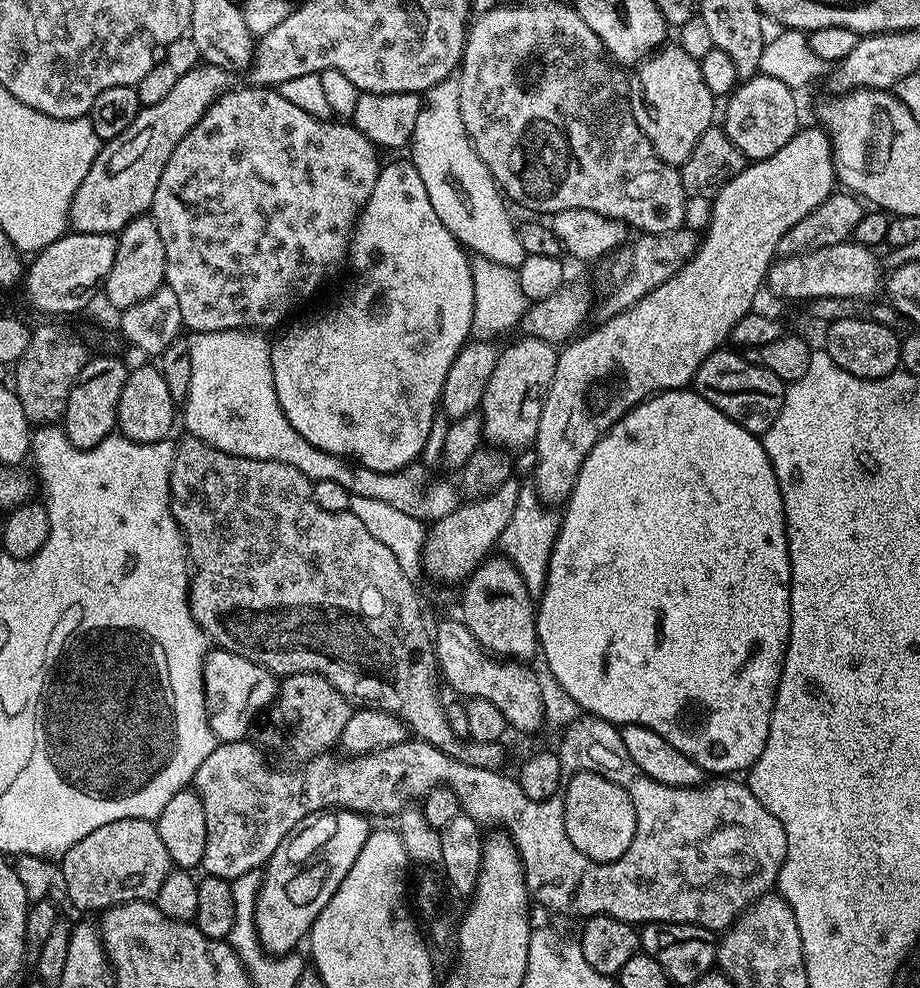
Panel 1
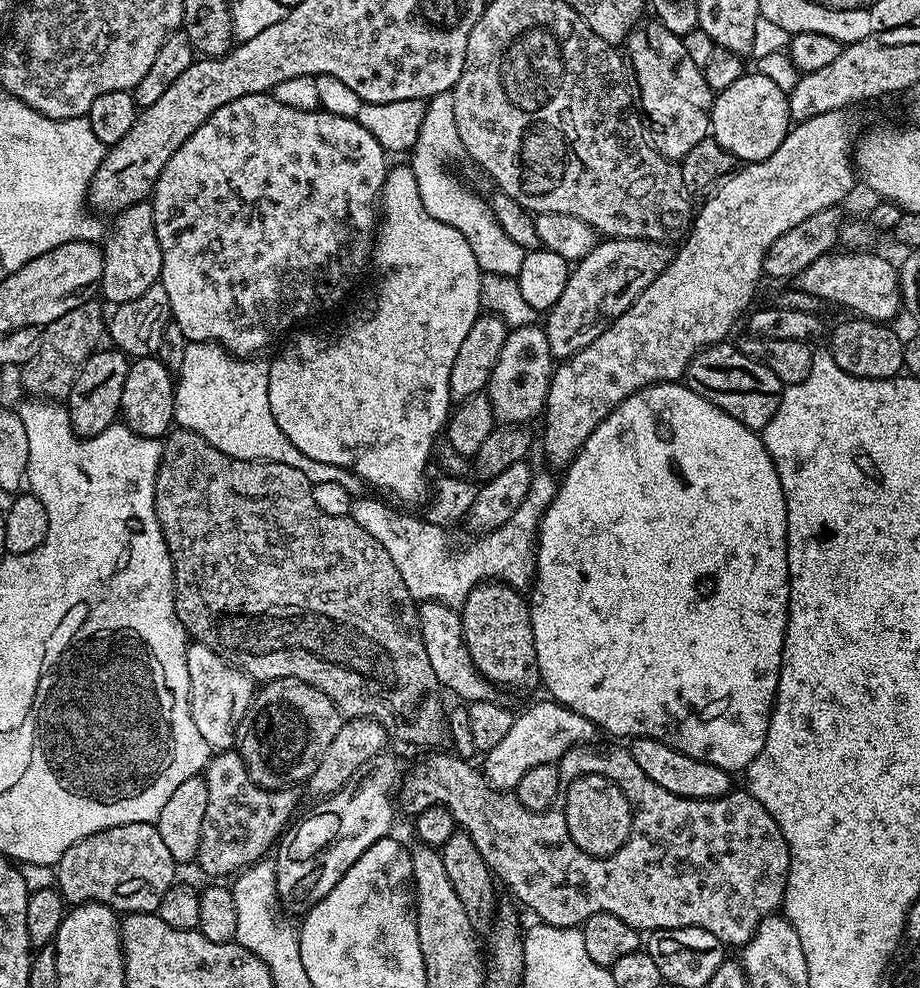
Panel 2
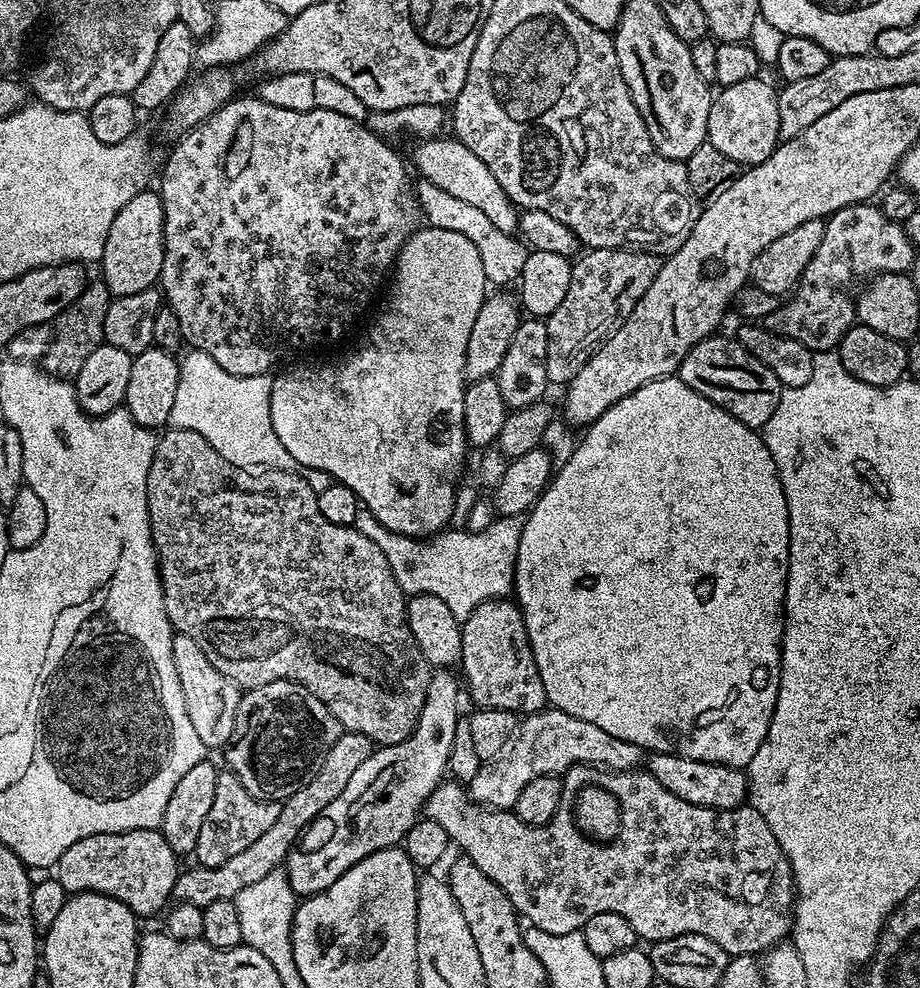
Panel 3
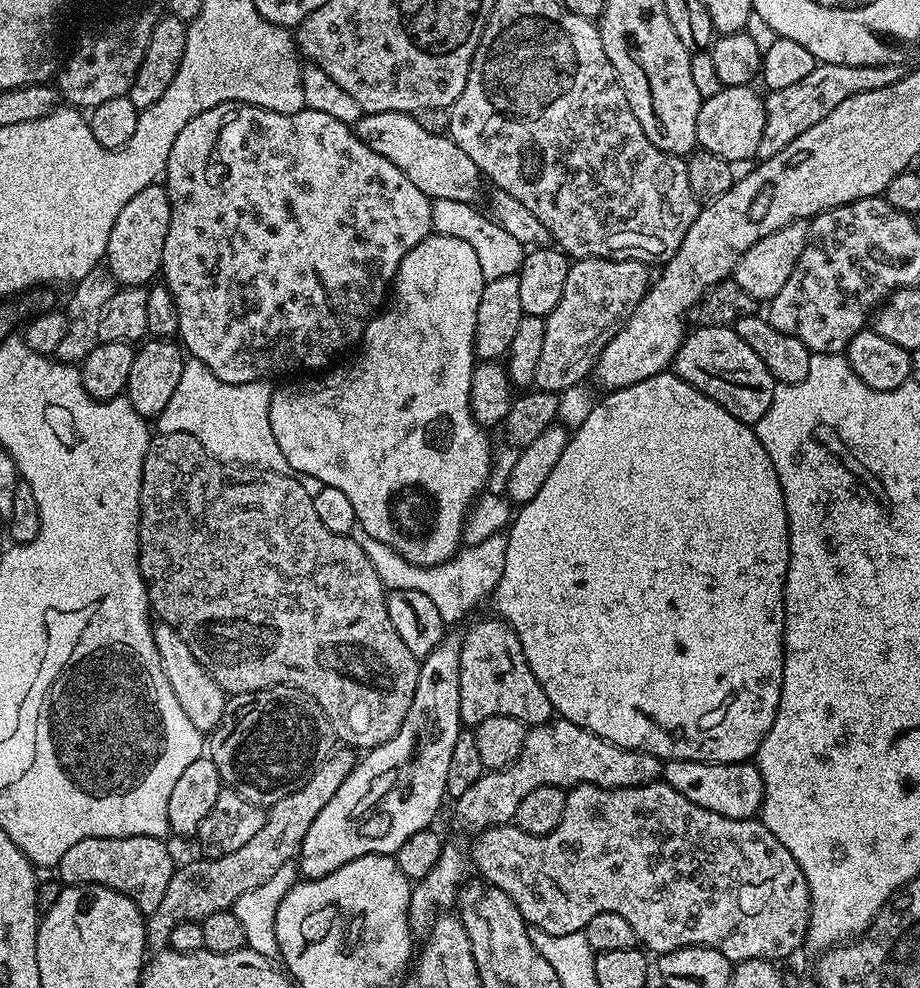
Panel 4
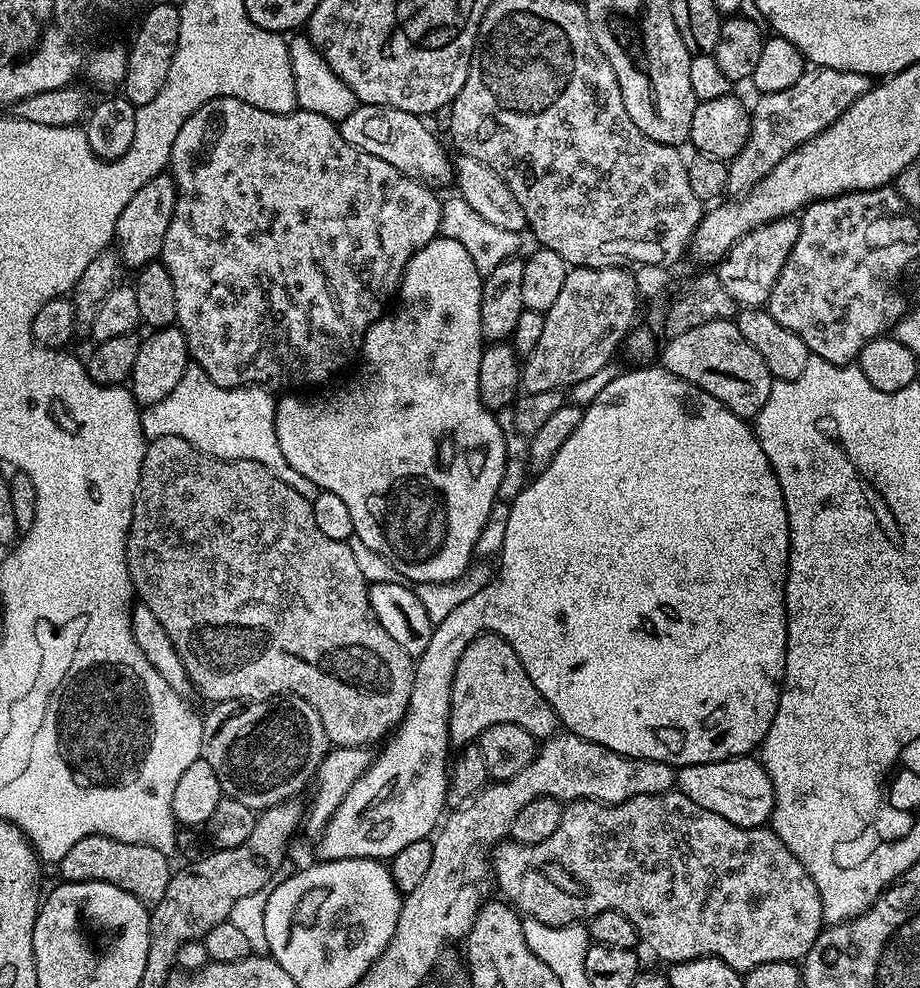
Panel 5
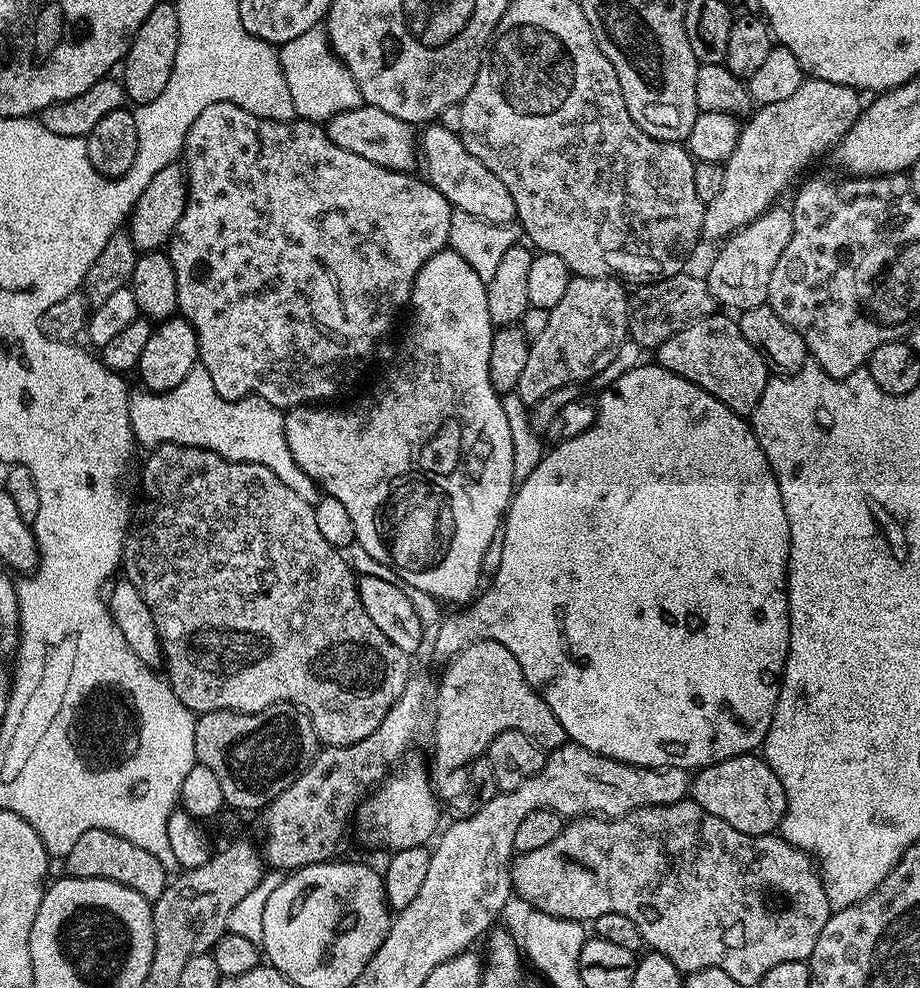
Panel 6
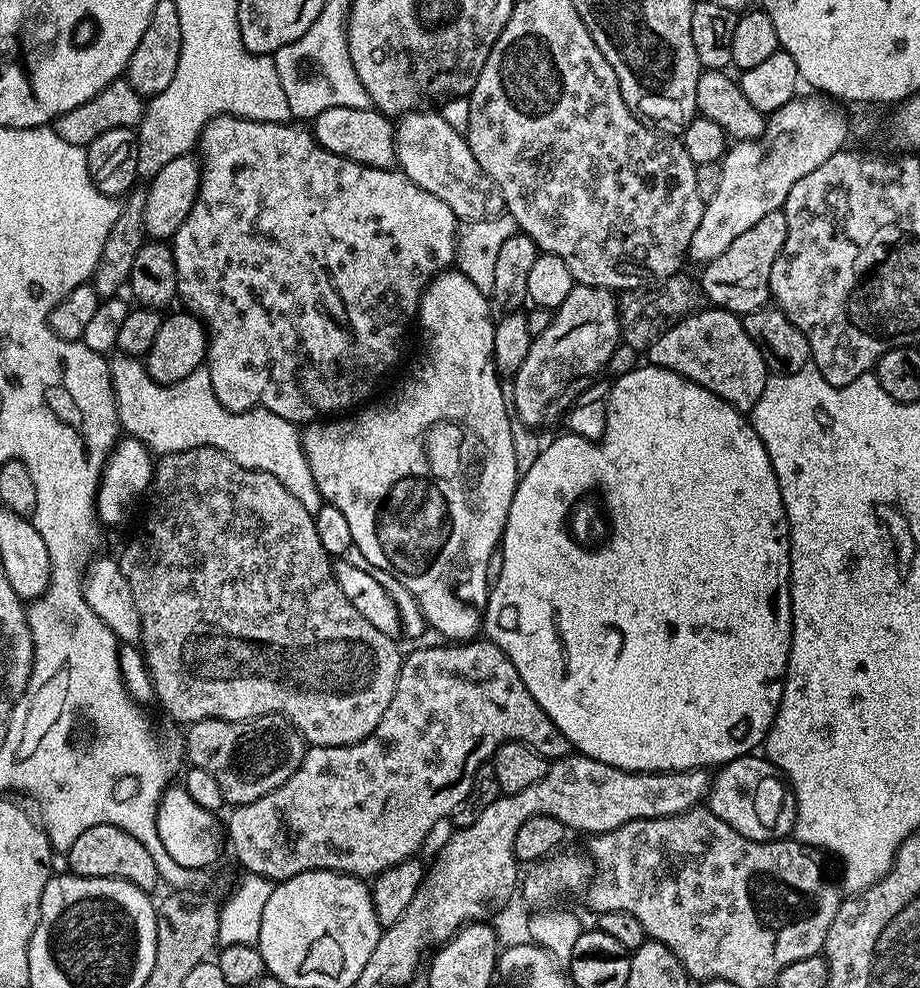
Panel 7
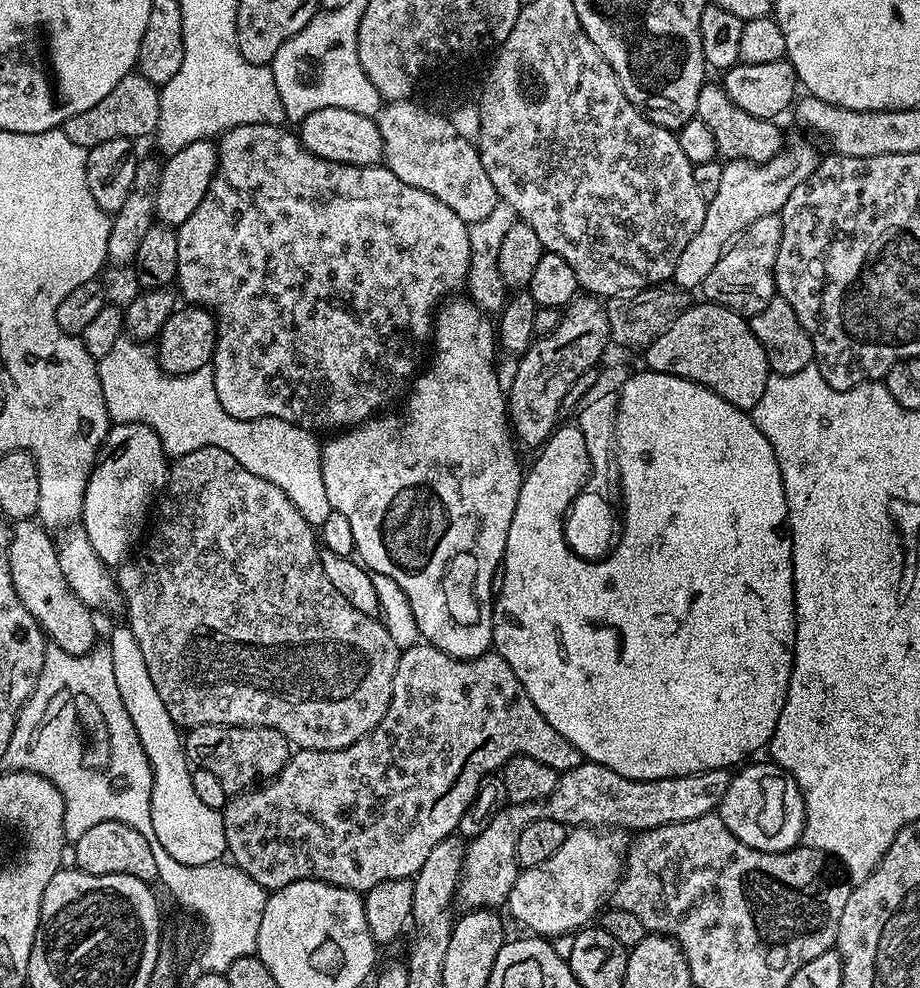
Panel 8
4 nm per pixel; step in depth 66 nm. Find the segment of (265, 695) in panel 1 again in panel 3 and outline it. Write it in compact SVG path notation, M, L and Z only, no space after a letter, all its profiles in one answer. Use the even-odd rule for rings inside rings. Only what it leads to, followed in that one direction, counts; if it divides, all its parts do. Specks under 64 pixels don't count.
M175 633L172 638L172 657L179 682L182 684L186 714L189 715L198 738L207 749L225 747L232 739L233 722L242 695L241 689L209 662L201 647L192 638Z

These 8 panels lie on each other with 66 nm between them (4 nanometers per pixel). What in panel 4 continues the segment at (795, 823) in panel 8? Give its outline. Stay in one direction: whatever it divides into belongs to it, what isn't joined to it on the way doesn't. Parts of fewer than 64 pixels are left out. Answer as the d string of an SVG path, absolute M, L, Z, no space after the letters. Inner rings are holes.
M670 760L663 765L662 780L674 790L678 790L682 798L690 798L694 806L714 810L714 814L722 814L726 818L751 820L764 805L762 774L752 762L707 764L693 760Z

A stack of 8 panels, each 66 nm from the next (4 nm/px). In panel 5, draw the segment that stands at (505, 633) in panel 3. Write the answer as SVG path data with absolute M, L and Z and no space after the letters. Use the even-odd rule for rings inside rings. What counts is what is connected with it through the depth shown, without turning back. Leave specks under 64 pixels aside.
M485 634L470 642L456 663L448 713L448 735L453 745L467 746L479 741L480 735L490 730L490 726L499 724L522 726L522 730L540 742L558 732L556 712L550 702L538 694L534 682L530 682L518 654L501 636Z

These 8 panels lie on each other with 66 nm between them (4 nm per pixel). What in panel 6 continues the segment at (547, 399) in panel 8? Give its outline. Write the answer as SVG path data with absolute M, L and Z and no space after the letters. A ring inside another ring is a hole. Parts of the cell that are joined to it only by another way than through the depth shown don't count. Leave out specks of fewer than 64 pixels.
M577 276L566 286L566 294L558 301L548 314L548 325L531 341L530 358L526 358L526 366L522 369L522 378L518 378L517 394L522 402L531 406L538 403L546 394L558 390L558 386L580 384L591 381L607 363L617 347L629 335L628 318L630 295L620 284L619 279L611 276Z

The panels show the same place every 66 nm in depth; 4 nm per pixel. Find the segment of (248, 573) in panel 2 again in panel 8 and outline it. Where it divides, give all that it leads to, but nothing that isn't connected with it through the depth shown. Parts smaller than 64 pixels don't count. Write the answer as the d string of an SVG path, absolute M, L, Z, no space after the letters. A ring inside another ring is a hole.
M206 446L171 461L168 483L159 497L154 520L155 516L156 525L148 541L144 545L141 543L134 554L129 555L115 569L114 575L120 586L123 611L128 611L126 625L138 640L139 649L146 658L146 667L150 670L151 681L173 722L184 730L207 724L226 724L229 728L273 728L284 735L289 744L309 752L349 748L376 729L390 706L394 670L398 666L401 649L396 647L394 638L390 638L384 623L376 616L367 616L362 614L362 610L354 610L354 606L350 606L350 602L346 602L346 598L334 590L330 578L326 578L326 570L322 570L318 536L313 525L306 522L294 502L290 502L290 498L286 498L278 486L258 478L256 474L250 474L250 470L230 458L226 450L218 450L218 446Z

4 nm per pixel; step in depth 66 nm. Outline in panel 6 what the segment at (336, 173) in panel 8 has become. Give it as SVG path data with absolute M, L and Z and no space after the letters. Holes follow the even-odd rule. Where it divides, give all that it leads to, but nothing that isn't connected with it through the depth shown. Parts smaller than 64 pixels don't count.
M214 102L214 106L206 106L206 110L202 110L202 114L198 114L198 118L194 118L194 126L190 126L190 130L186 134L186 142L182 153L182 167L188 178L188 201L186 202L186 210L182 210L182 218L174 230L172 239L166 245L166 251L170 262L174 266L174 278L178 282L179 315L190 322L190 326L198 338L198 346L200 347L198 364L199 367L206 369L210 374L210 382L214 382L214 390L218 390L218 394L227 400L244 400L247 396L261 396L266 402L270 402L281 410L316 406L321 402L335 401L332 399L339 392L346 391L348 384L354 383L367 370L368 363L371 362L372 355L375 354L376 347L380 344L380 339L391 330L392 323L400 316L400 311L403 308L405 311L409 307L414 278L418 274L418 270L422 270L422 266L427 260L434 258L434 254L443 252L448 248L450 218L454 211L452 205L448 203L447 198L437 188L419 175L416 177L416 174L386 170L374 162L366 162L366 158L358 158L358 154L350 154L350 150L342 150L342 146L334 146L334 142L330 142L327 131L317 121L301 120L299 118L295 120L267 120L261 116L250 114L250 110L242 110L242 106L230 102Z

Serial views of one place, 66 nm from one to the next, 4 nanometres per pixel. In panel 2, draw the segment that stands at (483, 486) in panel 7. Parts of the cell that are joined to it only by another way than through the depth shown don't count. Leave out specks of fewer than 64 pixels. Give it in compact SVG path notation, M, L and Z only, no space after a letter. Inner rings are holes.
M389 167L388 177L382 186L380 206L378 209L378 231L372 245L370 257L374 268L380 271L380 285L376 288L376 313L369 320L348 328L337 340L328 341L324 336L300 336L293 348L285 350L268 364L268 389L270 390L270 414L274 414L274 422L278 422L278 430L306 454L306 458L314 458L314 462L326 462L330 466L338 466L353 472L359 480L364 481L369 489L377 488L380 492L390 492L400 502L427 501L430 496L430 480L424 477L428 468L428 459L432 456L432 447L436 439L441 439L448 423L449 415L454 407L450 394L450 370L454 366L454 358L458 358L458 350L466 334L470 334L470 326L482 314L480 302L480 282L482 273L478 266L478 258L474 258L474 250L470 250L470 242L462 238L454 226L446 226L446 222L438 222L430 218L426 206L422 206L422 194L418 194L418 178L414 178L411 167Z

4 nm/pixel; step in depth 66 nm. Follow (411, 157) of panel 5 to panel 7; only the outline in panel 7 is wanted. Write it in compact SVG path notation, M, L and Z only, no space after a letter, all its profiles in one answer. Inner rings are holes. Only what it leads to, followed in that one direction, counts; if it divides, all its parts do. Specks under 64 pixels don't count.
M330 106L330 110L322 110L322 114L311 121L310 127L316 135L316 141L326 150L330 150L330 154L338 154L371 168L392 168L396 164L396 133L393 121L375 107Z

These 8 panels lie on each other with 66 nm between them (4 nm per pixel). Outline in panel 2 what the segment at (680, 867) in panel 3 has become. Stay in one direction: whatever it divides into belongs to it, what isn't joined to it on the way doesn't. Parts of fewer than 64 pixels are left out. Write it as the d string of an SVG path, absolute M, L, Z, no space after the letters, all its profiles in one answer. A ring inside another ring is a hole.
M581 746L578 748L571 748L570 751L568 751L568 753L566 753L565 756L561 758L561 760L559 760L558 762L558 767L560 770L560 779L561 781L564 782L574 782L580 776L589 776L590 774L598 774L599 776L605 776L606 778L610 778L610 782L614 782L617 786L620 787L620 789L622 790L622 794L626 794L626 798L630 802L630 810L632 811L632 829L630 830L630 834L626 838L626 842L624 843L624 845L622 845L612 856L583 855L580 851L580 847L576 845L572 840L572 835L570 834L570 830L568 829L568 825L570 823L570 816L569 813L567 816L567 814L563 812L562 810L563 807L557 806L555 808L551 808L549 812L531 812L530 810L526 810L526 806L522 806L522 802L518 802L518 798L511 791L497 790L489 786L487 780L485 780L484 778L483 771L481 771L479 767L471 768L471 766L468 765L466 761L464 761L467 759L461 758L459 755L456 754L451 754L452 756L447 756L446 753L440 752L437 754L437 756L430 757L429 760L426 761L425 764L422 765L421 768L418 769L417 772L413 774L413 776L411 773L411 775L407 777L406 787L403 789L403 792L405 791L404 797L402 797L403 796L402 792L402 795L399 797L398 804L399 807L403 809L403 811L405 808L405 810L409 812L409 817L412 818L414 818L415 816L417 816L419 812L421 812L422 810L426 810L427 808L435 808L437 807L437 805L439 805L439 807L441 808L445 808L445 810L447 810L448 813L451 814L453 819L456 820L459 831L465 832L466 834L470 834L470 838L474 842L474 846L478 848L478 854L482 856L482 858L486 862L486 866L488 867L488 869L490 869L490 871L492 871L493 877L495 877L495 879L499 881L499 883L503 885L503 887L505 884L505 886L508 887L509 890L512 891L513 894L516 895L517 898L520 899L521 902L524 903L525 906L528 907L529 910L533 912L534 915L536 915L534 917L537 921L549 924L550 926L574 928L583 925L584 921L589 920L589 918L594 914L602 914L603 912L605 912L606 914L614 914L618 918L622 918L622 922L626 922L627 924L630 925L631 928L637 929L644 934L655 934L661 932L662 930L670 930L671 928L701 928L702 930L706 930L710 934L714 934L714 938L718 938L720 940L720 943L725 946L731 946L731 944L737 944L737 946L743 946L745 944L748 944L750 942L750 938L758 930L758 926L761 924L761 922L764 919L766 919L767 916L771 916L781 911L782 905L784 903L784 891L786 890L786 886L788 885L788 865L790 861L788 858L788 847L786 846L786 838L782 838L782 830L778 826L778 822L774 822L774 818L770 818L770 814L766 810L766 806L762 806L762 802L758 802L756 799L754 799L751 792L747 790L741 790L741 792L739 792L739 790L733 790L729 792L727 796L719 796L718 798L714 798L713 800L695 800L694 798L682 798L678 794L670 794L670 790L666 790L664 789L664 787L658 786L658 782L653 782L651 778L646 778L646 774L642 774L642 769L640 769L640 767L638 766L638 762L634 762L634 758L632 757L631 751L629 751L627 747L624 748L592 748L592 747L596 746Z

